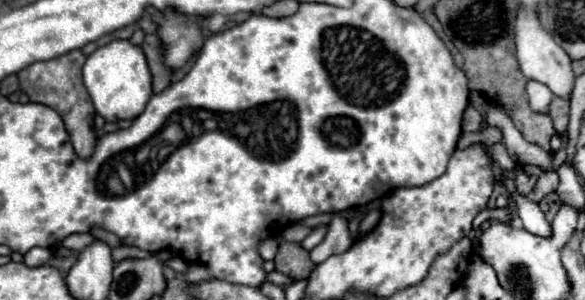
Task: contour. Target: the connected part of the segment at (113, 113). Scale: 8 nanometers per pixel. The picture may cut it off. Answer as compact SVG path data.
M112 41L104 47L98 47L84 65L84 85L90 93L94 109L106 121L120 121L128 117L138 117L148 99L152 97L152 77L146 65L146 57L140 47L130 41Z

